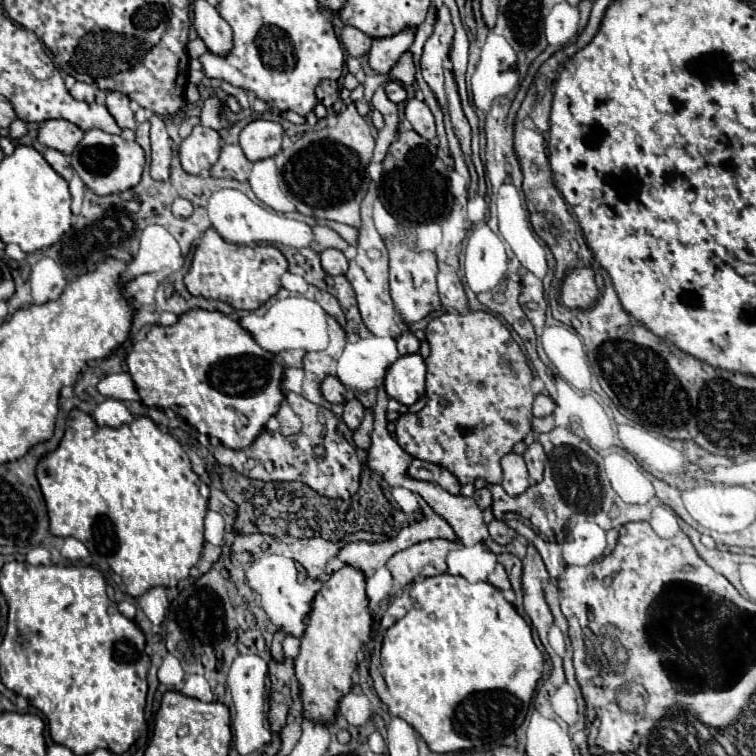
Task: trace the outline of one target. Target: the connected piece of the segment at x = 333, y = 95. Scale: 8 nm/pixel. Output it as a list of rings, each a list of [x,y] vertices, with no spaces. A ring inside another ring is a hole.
[[[321,80],[315,88],[315,94],[317,94],[317,100],[327,108],[331,110],[333,102],[339,98],[339,86],[335,80]]]

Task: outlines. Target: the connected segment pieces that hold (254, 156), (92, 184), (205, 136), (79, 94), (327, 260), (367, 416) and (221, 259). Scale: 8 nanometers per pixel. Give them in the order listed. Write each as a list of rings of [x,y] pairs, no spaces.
[[[253,120],[241,130],[239,146],[251,162],[271,158],[281,150],[283,128],[277,122],[269,120]]]
[[[93,128],[85,132],[83,140],[69,156],[69,162],[87,188],[91,188],[99,196],[107,196],[115,192],[125,192],[139,184],[145,166],[145,154],[137,142],[125,142],[121,136]]]
[[[195,126],[193,132],[187,138],[183,138],[183,142],[179,144],[179,160],[187,174],[201,174],[201,170],[211,168],[217,162],[219,150],[221,150],[221,136],[213,128]]]
[[[77,82],[75,88],[71,90],[71,96],[77,100],[83,100],[83,102],[95,102],[95,88],[91,88],[85,82]]]
[[[323,250],[321,252],[321,266],[325,268],[327,274],[331,276],[339,276],[339,274],[345,274],[347,272],[347,258],[341,250]]]
[[[365,409],[364,418],[359,428],[353,433],[354,444],[365,451],[367,451],[371,444],[370,433],[373,431],[373,412]]]
[[[209,228],[193,254],[185,286],[193,296],[221,300],[237,310],[255,310],[277,294],[281,288],[281,276],[287,268],[285,256],[275,246],[237,246],[225,242],[213,228]]]

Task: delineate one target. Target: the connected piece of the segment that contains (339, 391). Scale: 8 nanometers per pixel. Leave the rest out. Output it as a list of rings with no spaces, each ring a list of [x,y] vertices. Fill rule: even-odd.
[[[327,376],[321,384],[321,390],[323,390],[323,396],[325,400],[329,400],[331,404],[343,404],[347,398],[347,390],[345,386],[335,378],[335,376]]]

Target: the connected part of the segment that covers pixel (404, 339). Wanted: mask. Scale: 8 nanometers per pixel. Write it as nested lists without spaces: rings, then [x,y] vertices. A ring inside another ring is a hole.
[[[403,334],[397,338],[397,348],[399,348],[401,356],[417,354],[419,352],[419,340],[413,334]]]

